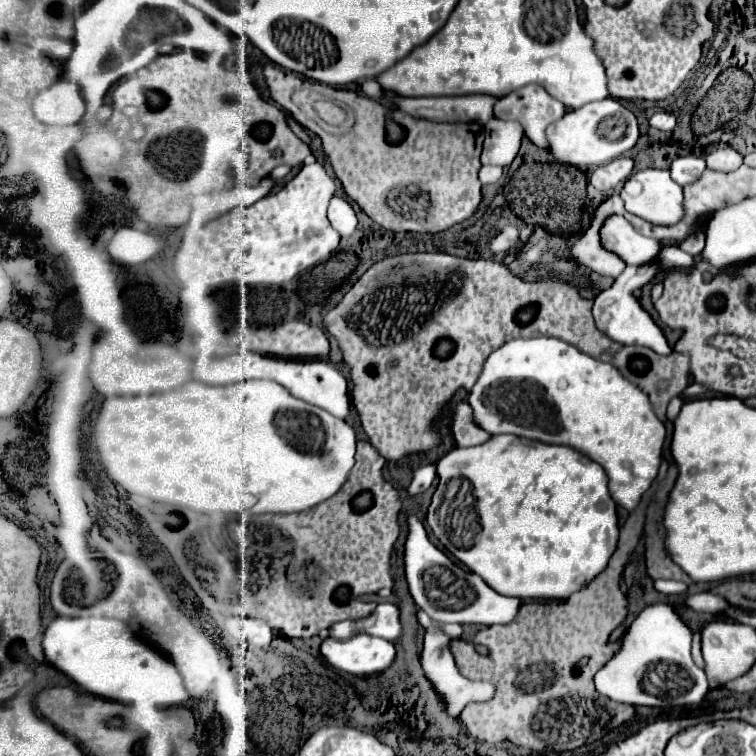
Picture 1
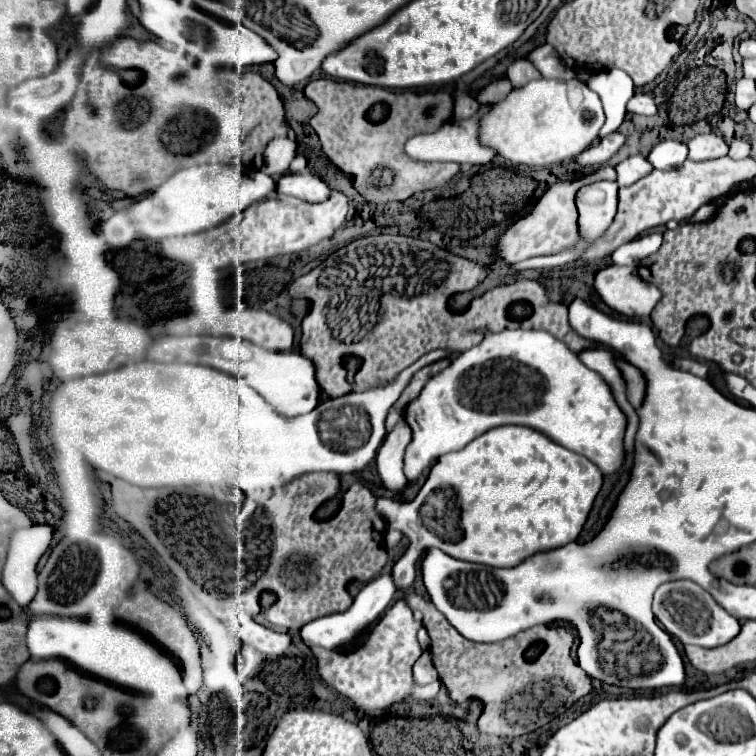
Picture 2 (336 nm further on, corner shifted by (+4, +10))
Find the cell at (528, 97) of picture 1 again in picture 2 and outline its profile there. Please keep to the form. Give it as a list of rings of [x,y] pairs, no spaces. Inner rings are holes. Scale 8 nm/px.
[[[516,58],[516,60],[508,66],[506,76],[510,78],[512,86],[522,86],[522,84],[534,80],[534,78],[540,78],[540,72],[532,66],[530,60],[526,60],[526,58]]]

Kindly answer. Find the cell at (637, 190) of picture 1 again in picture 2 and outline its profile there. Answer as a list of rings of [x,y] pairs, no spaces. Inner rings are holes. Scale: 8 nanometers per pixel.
[[[636,154],[636,156],[628,156],[626,160],[622,160],[616,166],[616,172],[618,172],[618,178],[616,178],[618,186],[630,186],[636,180],[644,178],[648,172],[652,172],[652,164],[642,154]]]

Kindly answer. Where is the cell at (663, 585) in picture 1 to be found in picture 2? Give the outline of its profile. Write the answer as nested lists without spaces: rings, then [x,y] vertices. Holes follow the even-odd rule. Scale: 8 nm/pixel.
[[[692,580],[662,584],[654,594],[654,616],[670,636],[678,638],[682,644],[696,644],[702,648],[722,646],[740,632],[740,622],[718,606],[718,602]]]

